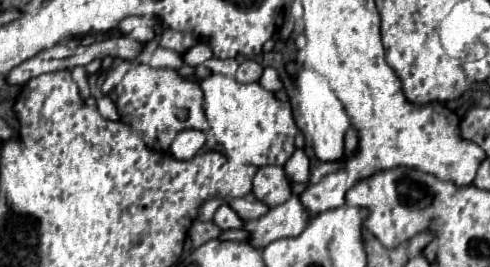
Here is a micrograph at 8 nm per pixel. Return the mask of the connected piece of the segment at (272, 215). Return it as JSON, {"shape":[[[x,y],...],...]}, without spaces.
{"shape":[[[292,195],[286,203],[272,207],[266,215],[246,221],[244,231],[248,233],[248,243],[256,249],[264,249],[276,239],[300,235],[302,227],[306,227],[306,219],[310,219],[310,213],[302,207],[300,199]]]}

